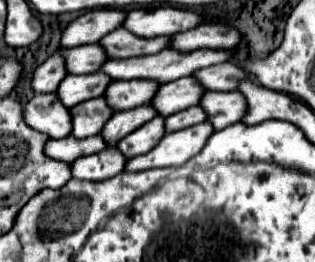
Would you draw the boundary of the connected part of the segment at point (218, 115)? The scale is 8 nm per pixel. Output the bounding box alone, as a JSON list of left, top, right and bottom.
[200,92,246,130]

